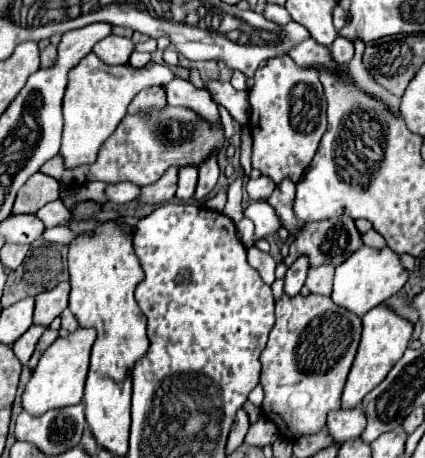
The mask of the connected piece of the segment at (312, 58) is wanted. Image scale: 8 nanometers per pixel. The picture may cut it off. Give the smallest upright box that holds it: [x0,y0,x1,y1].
[288,38,338,69]

